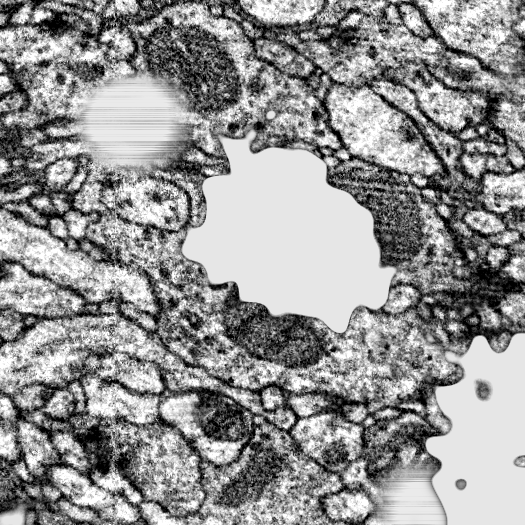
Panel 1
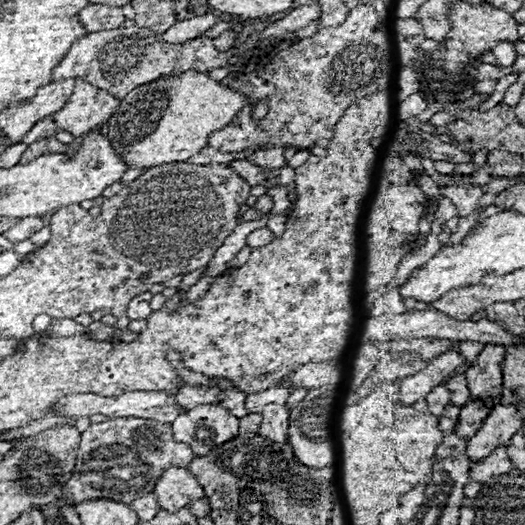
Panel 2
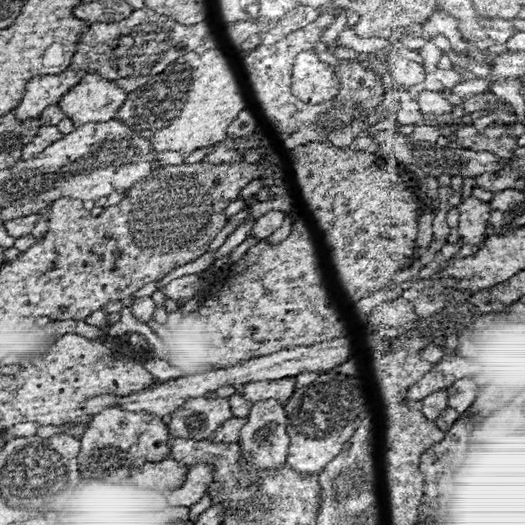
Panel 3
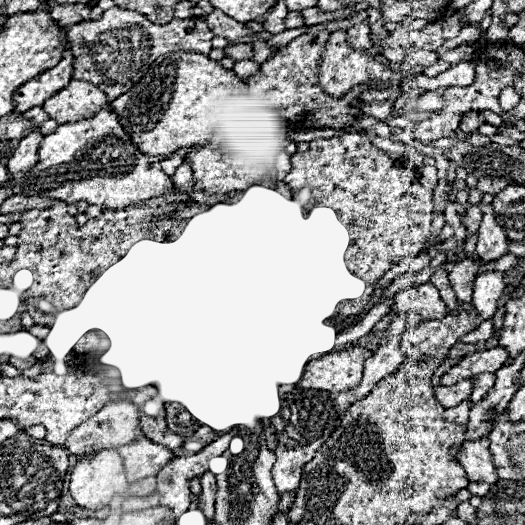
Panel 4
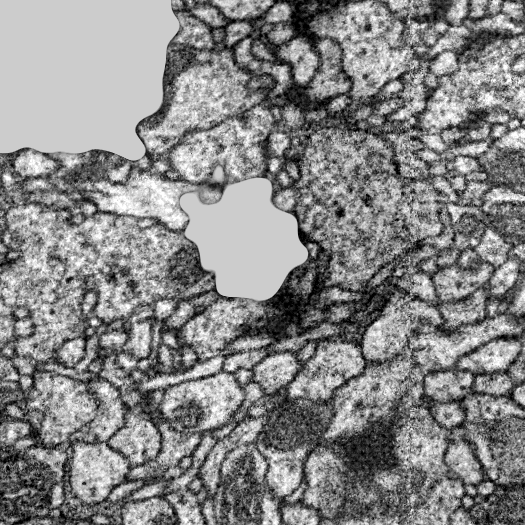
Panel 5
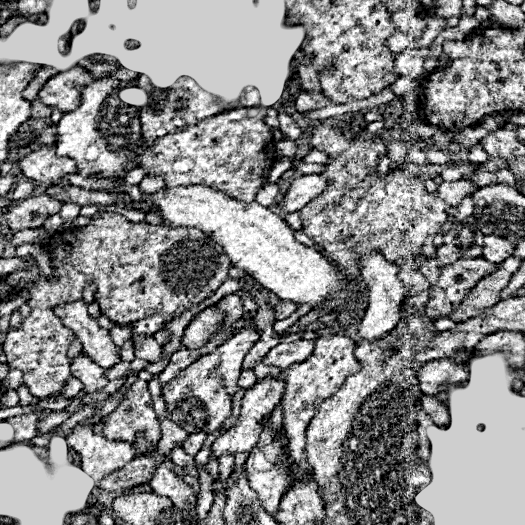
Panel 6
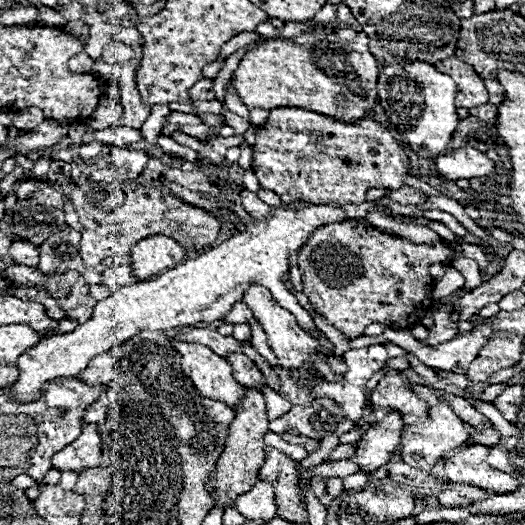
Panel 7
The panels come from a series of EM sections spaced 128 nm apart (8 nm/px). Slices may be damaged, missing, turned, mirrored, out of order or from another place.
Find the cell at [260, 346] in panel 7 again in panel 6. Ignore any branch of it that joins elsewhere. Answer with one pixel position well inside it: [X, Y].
[285, 308]

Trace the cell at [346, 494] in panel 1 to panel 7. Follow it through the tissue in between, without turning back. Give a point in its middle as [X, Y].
[390, 395]

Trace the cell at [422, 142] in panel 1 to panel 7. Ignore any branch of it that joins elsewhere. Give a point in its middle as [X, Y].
[319, 72]

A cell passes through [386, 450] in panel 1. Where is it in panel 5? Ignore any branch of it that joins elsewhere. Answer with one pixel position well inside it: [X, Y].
[112, 412]

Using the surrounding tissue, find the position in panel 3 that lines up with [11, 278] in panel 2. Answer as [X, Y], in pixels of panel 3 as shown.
[16, 275]

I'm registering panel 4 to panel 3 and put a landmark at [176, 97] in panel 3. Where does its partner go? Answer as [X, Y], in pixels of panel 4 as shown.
[155, 103]

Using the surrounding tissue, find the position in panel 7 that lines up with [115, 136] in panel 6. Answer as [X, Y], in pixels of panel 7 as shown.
[409, 136]

